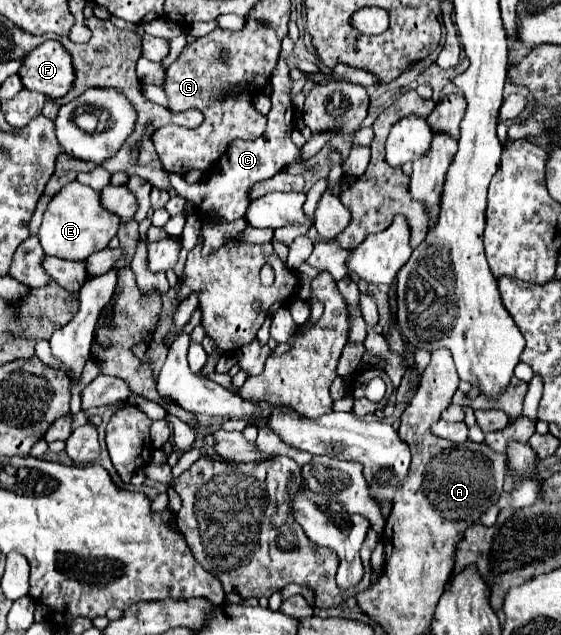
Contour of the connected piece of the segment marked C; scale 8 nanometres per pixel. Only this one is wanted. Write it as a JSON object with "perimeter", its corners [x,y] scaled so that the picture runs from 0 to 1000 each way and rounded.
{"perimeter":[[[497,91],[494,104],[487,110],[483,135],[487,135],[487,145],[483,145],[487,170],[476,183],[480,186],[476,205],[458,220],[419,220],[415,227],[408,227],[406,236],[387,252],[387,258],[376,265],[369,280],[351,287],[348,293],[333,293],[333,287],[319,274],[294,268],[305,293],[316,299],[316,306],[333,312],[333,315],[344,315],[344,324],[351,328],[355,337],[362,334],[365,340],[387,340],[398,346],[430,343],[437,337],[437,328],[444,328],[447,296],[458,287],[490,277],[494,271],[501,271],[512,258],[519,258],[529,249],[533,236],[519,224],[519,208],[522,208],[519,139],[522,139],[522,126],[515,120],[515,107],[512,107],[504,91]]]}

